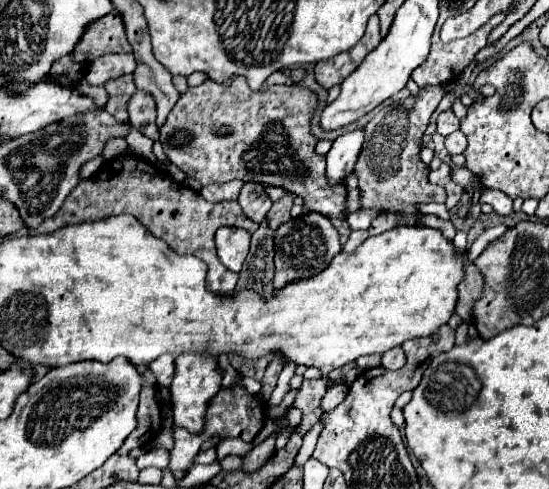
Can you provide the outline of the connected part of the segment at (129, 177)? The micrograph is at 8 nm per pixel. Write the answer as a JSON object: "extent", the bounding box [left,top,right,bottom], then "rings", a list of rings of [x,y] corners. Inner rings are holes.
{"extent":[29,155,259,295],"rings":[[[121,155],[117,159],[105,161],[103,167],[89,179],[81,179],[79,185],[67,195],[61,209],[51,217],[45,219],[39,227],[29,229],[31,233],[51,233],[67,223],[79,221],[95,221],[99,217],[111,217],[119,213],[129,213],[139,219],[147,231],[155,237],[163,239],[175,253],[187,253],[199,257],[207,265],[207,287],[217,295],[231,295],[237,285],[237,273],[225,269],[225,265],[217,259],[215,249],[215,231],[223,225],[243,227],[253,234],[259,225],[255,225],[245,213],[241,211],[237,201],[229,203],[209,203],[197,191],[179,185],[155,163],[137,157],[137,155]]]}

